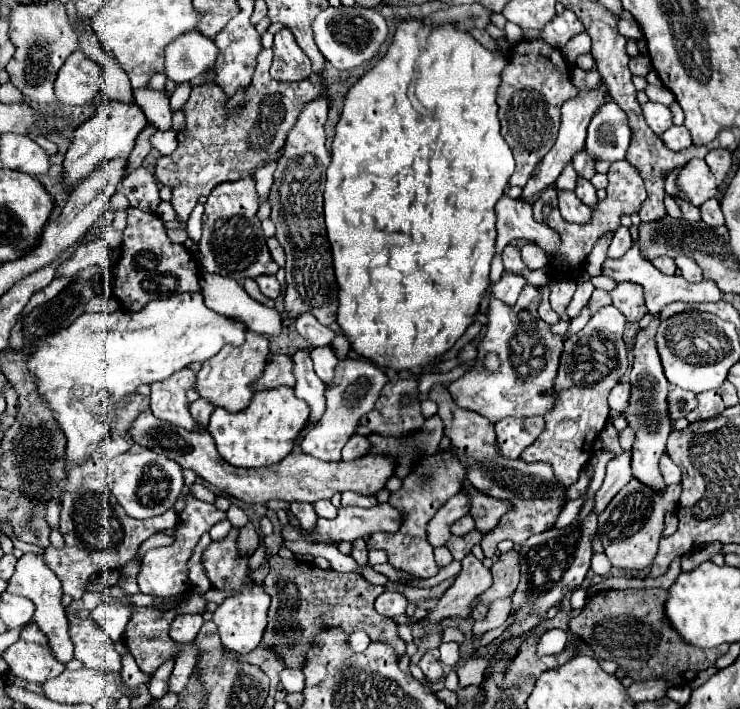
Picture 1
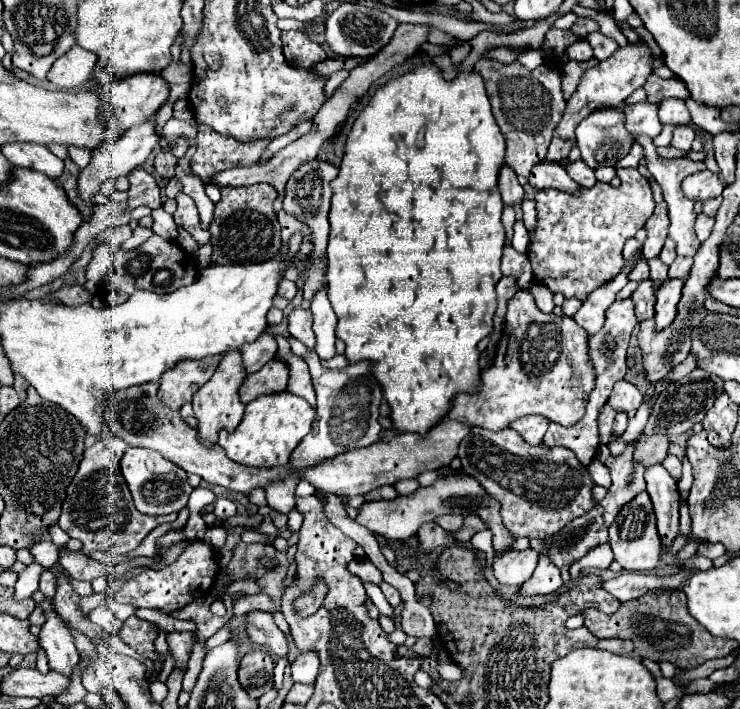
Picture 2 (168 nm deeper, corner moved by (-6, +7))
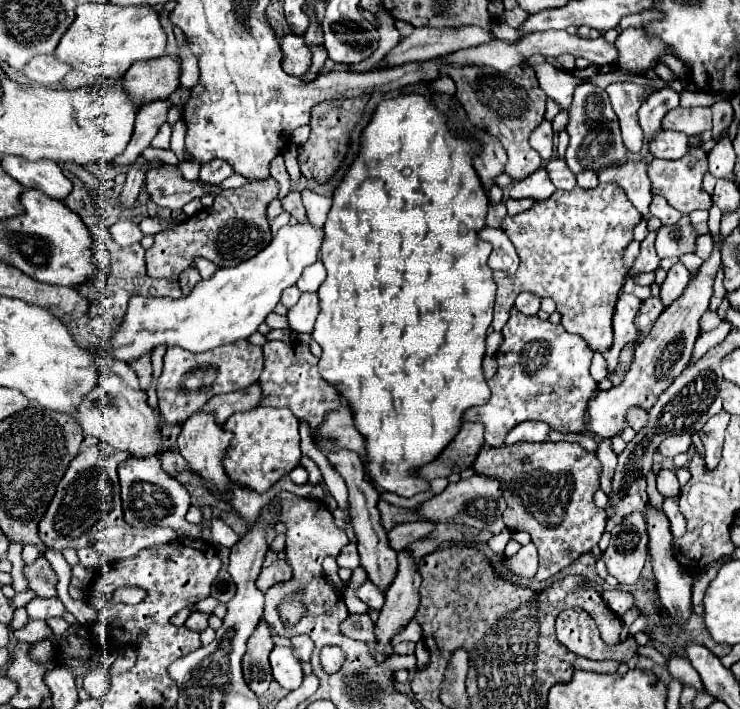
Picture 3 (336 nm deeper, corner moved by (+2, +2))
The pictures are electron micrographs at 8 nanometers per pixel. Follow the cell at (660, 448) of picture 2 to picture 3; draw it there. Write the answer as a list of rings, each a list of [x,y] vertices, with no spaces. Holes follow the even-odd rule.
[[[690,433],[682,435],[668,435],[668,439],[660,445],[660,451],[664,457],[676,457],[680,453],[688,453],[694,447],[694,439]]]

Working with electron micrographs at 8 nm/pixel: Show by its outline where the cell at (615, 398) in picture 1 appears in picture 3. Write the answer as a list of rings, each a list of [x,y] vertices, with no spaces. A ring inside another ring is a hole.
[[[634,409],[630,415],[628,415],[628,425],[638,433],[648,421],[648,413],[642,411],[642,409]]]

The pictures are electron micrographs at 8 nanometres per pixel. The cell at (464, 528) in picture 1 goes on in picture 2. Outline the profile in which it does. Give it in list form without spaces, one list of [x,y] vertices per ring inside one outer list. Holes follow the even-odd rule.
[[[448,514],[448,516],[440,516],[440,518],[436,518],[436,522],[444,528],[444,530],[450,530],[450,532],[456,532],[460,526],[462,526],[462,522],[464,522],[464,518],[462,516],[456,516],[456,514]]]

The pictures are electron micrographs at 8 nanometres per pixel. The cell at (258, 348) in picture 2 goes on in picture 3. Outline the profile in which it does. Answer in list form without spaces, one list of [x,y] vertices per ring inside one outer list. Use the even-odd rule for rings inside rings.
[[[236,341],[236,345],[222,345],[208,353],[188,353],[180,347],[168,347],[164,355],[164,369],[156,383],[156,395],[160,413],[166,423],[180,423],[188,415],[200,411],[200,407],[218,393],[242,391],[260,379],[264,369],[262,347],[250,341]]]

